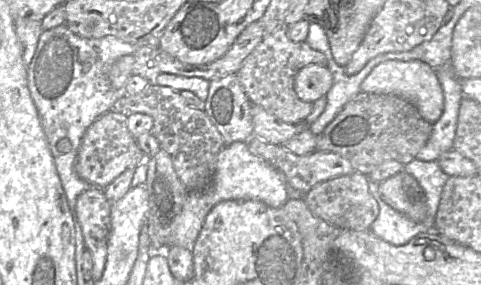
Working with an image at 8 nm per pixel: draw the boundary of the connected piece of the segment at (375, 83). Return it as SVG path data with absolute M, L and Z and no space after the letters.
M392 60L379 64L361 83L360 90L364 93L389 94L402 97L412 102L421 116L433 125L441 117L444 110L444 94L436 70L419 60Z

